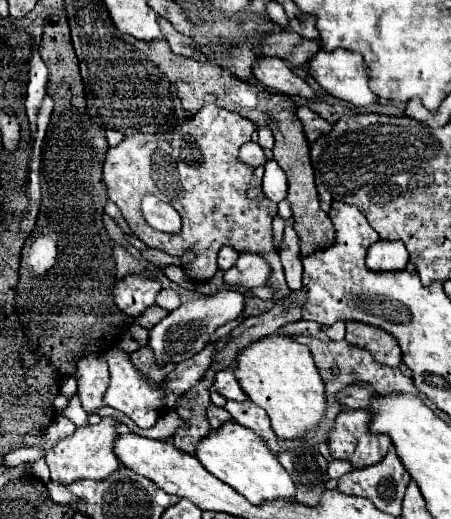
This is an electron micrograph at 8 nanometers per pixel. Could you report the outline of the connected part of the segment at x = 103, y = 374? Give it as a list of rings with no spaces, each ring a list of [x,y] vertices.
[[[85,355],[77,363],[77,385],[79,401],[87,413],[95,413],[105,405],[105,389],[109,387],[107,361],[99,355]]]

